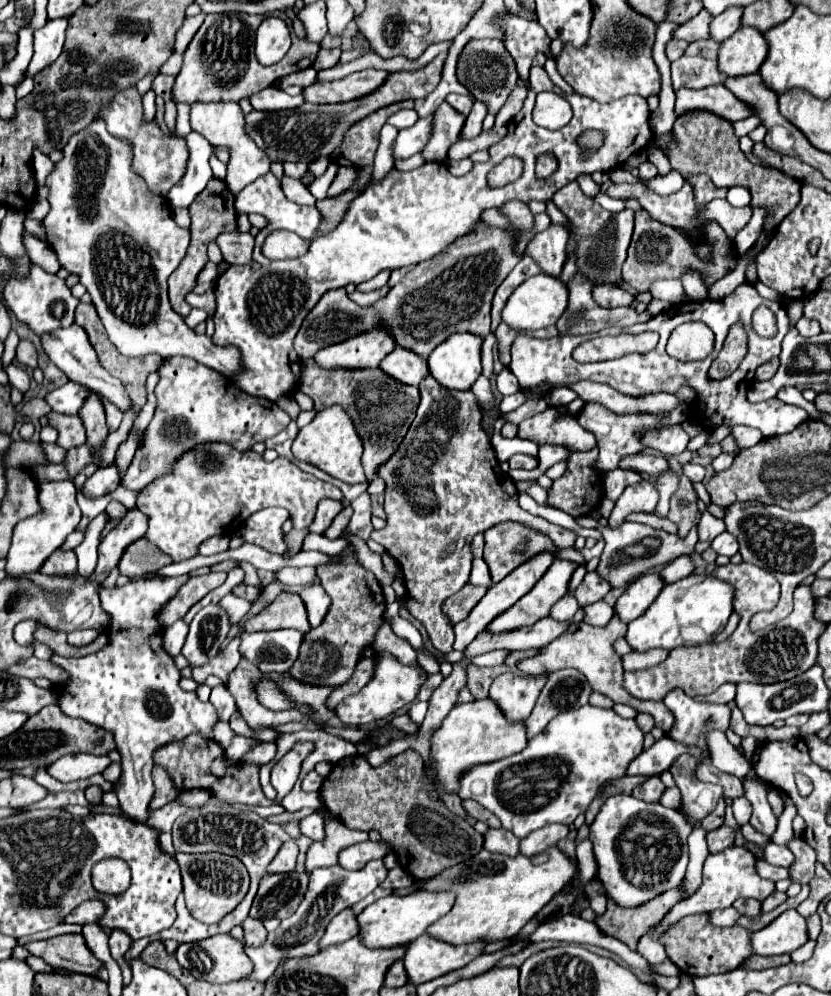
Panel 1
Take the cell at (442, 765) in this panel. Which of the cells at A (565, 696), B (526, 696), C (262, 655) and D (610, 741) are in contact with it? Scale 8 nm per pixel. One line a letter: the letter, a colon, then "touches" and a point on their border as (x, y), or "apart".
A: touches (526, 730)
B: touches (502, 712)
C: apart
D: touches (489, 763)

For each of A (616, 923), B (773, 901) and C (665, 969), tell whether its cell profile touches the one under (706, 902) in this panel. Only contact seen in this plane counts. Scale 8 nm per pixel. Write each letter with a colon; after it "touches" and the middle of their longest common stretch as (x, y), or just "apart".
A: touches (657, 923)
B: touches (767, 895)
C: touches (657, 964)

